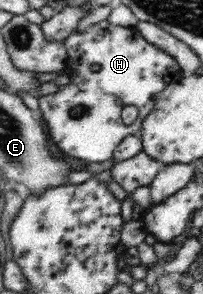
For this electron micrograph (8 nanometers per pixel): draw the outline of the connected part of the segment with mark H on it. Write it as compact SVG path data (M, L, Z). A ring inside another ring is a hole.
M107 20L92 25L85 33L73 31L63 43L66 60L62 72L67 73L69 82L58 86L55 92L37 97L41 119L48 130L48 140L70 158L87 162L108 160L121 140L141 132L143 118L154 110L159 94L167 84L182 77L180 66L167 53L149 44L136 29L114 26ZM123 108L138 109L137 119L129 126L124 125L120 119Z

